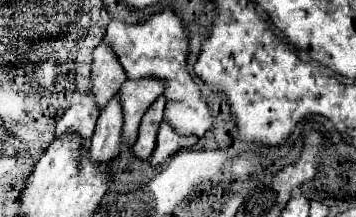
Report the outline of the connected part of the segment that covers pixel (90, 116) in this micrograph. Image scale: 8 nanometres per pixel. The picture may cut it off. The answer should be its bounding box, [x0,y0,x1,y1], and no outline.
[57,91,99,145]

